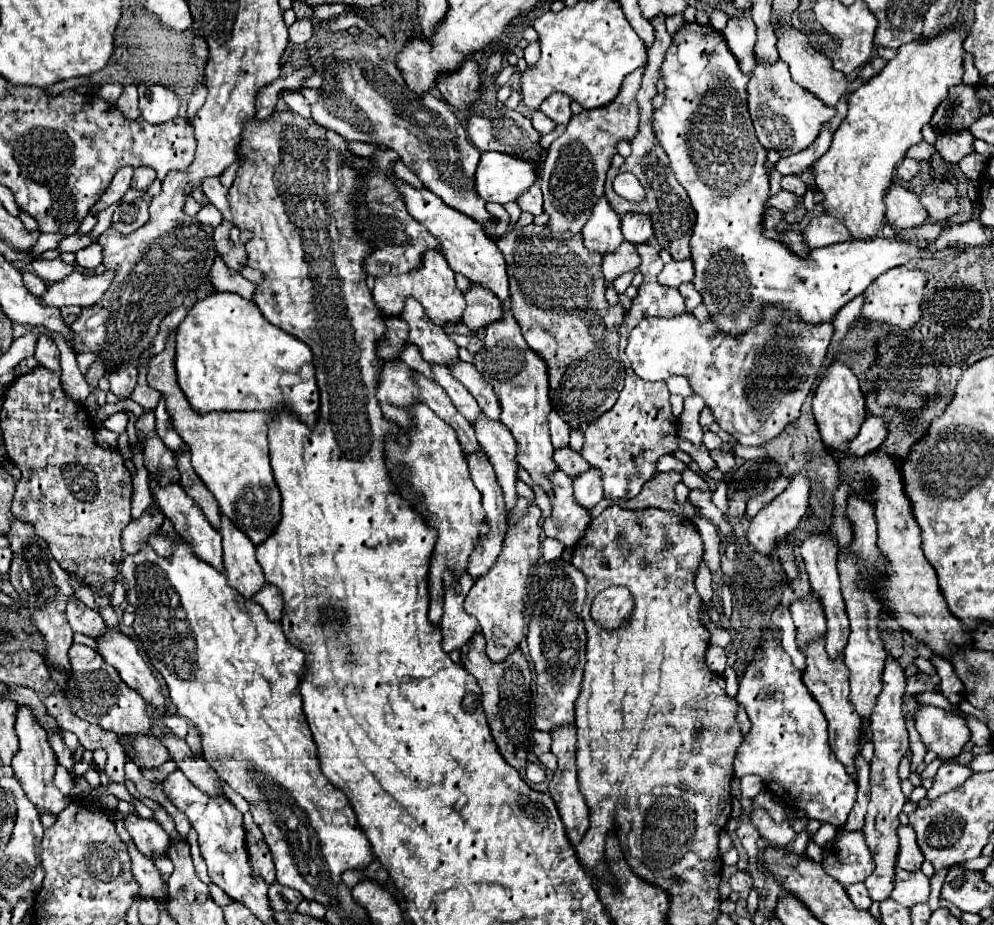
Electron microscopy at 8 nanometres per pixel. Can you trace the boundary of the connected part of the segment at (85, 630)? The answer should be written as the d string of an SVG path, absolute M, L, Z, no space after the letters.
M70 596L68 604L66 604L66 616L68 622L72 626L74 632L82 632L82 634L98 634L98 630L102 630L104 620L98 612L94 612L92 608L88 608L78 596Z

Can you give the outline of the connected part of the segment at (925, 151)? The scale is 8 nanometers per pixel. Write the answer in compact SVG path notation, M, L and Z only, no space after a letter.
M926 140L918 142L912 146L912 150L908 150L906 158L914 158L914 160L930 160L930 156L934 154L934 144L928 144Z

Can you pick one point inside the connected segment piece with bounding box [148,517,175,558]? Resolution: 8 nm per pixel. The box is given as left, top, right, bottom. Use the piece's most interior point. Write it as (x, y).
(162, 544)

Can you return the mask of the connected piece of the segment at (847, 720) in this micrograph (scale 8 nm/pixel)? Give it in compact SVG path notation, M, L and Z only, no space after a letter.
M824 636L816 642L810 642L804 646L806 656L806 670L802 672L802 682L814 696L814 700L820 704L826 720L828 720L828 734L830 734L830 746L836 754L836 758L850 770L850 776L854 778L854 756L858 752L858 738L860 738L860 716L854 710L850 702L850 686L848 686L848 668L844 664L844 656L830 658L824 650Z

